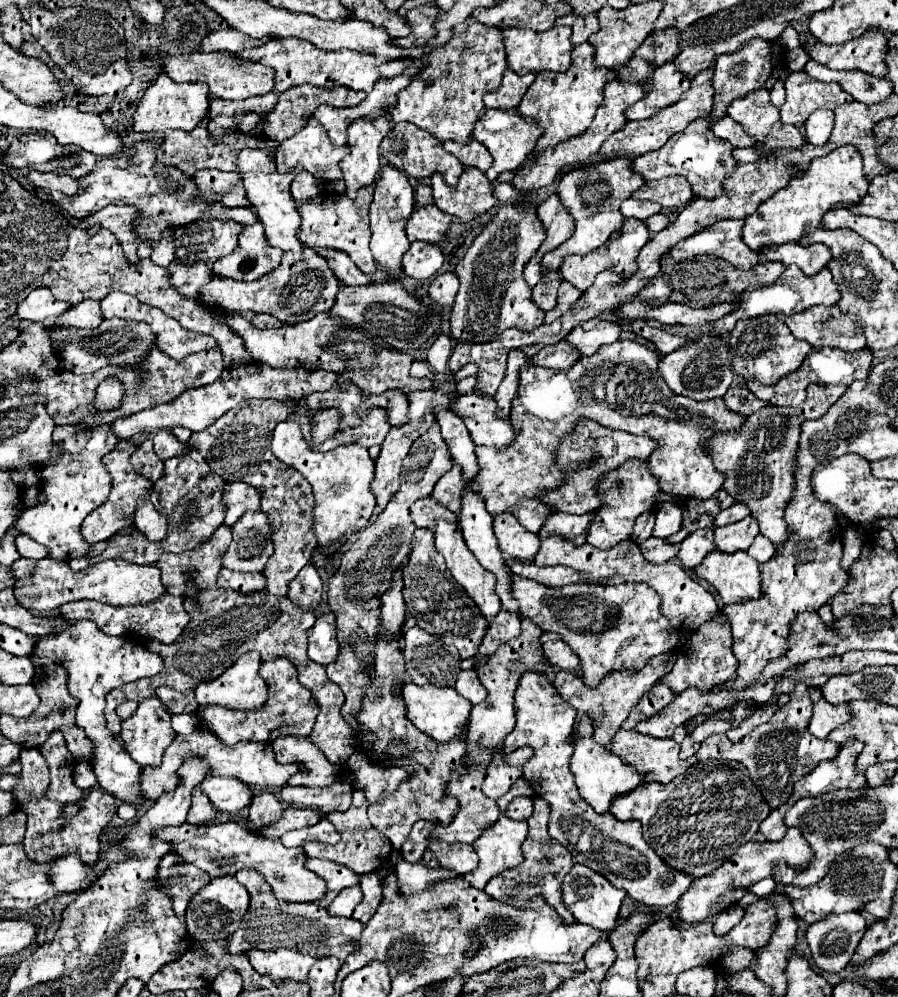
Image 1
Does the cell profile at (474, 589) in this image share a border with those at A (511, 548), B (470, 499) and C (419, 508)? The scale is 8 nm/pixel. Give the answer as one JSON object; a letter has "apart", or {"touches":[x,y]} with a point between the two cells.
{"A":"apart","B":{"touches":[480,564]},"C":{"touches":[443,519]}}

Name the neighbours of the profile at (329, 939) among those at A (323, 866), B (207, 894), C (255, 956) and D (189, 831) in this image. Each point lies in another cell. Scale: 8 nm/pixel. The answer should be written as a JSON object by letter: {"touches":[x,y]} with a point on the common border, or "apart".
{"A":{"touches":[318,905]},"B":{"touches":[248,904]},"C":{"touches":[283,947]},"D":{"touches":[271,888]}}

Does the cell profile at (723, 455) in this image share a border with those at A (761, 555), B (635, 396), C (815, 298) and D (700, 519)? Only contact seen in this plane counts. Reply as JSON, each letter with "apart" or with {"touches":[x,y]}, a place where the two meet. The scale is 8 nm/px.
{"A":{"touches":[769,539]},"B":{"touches":[716,468]},"C":"apart","D":{"touches":[729,494]}}

